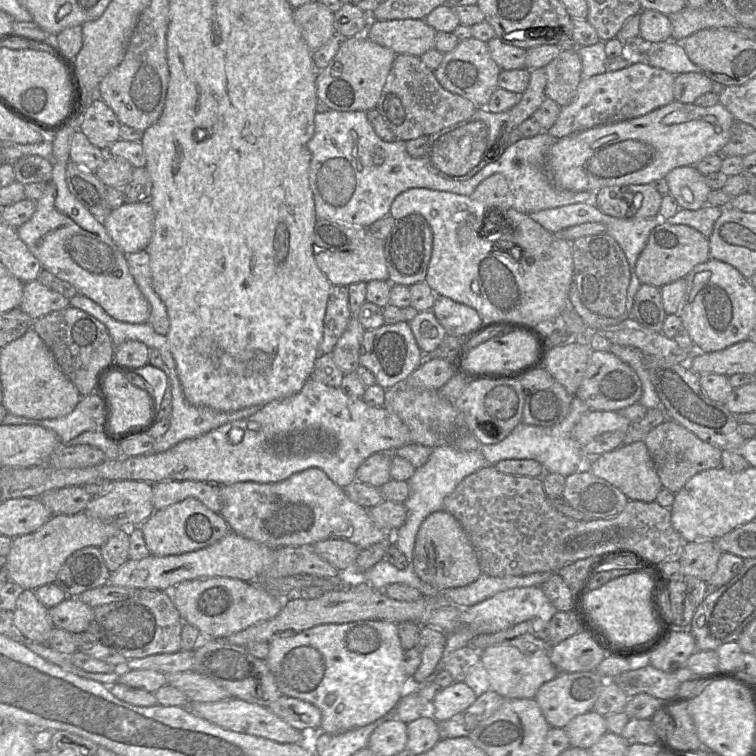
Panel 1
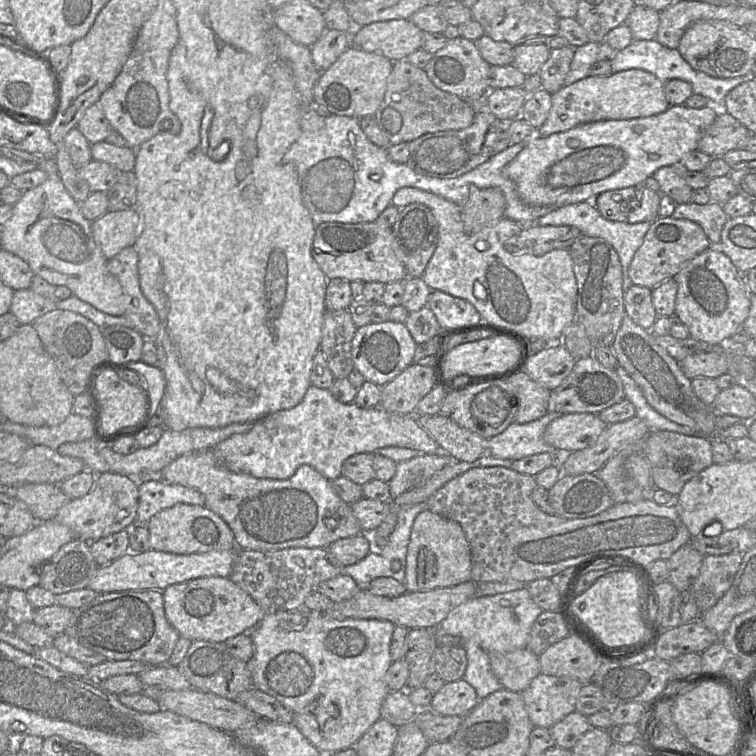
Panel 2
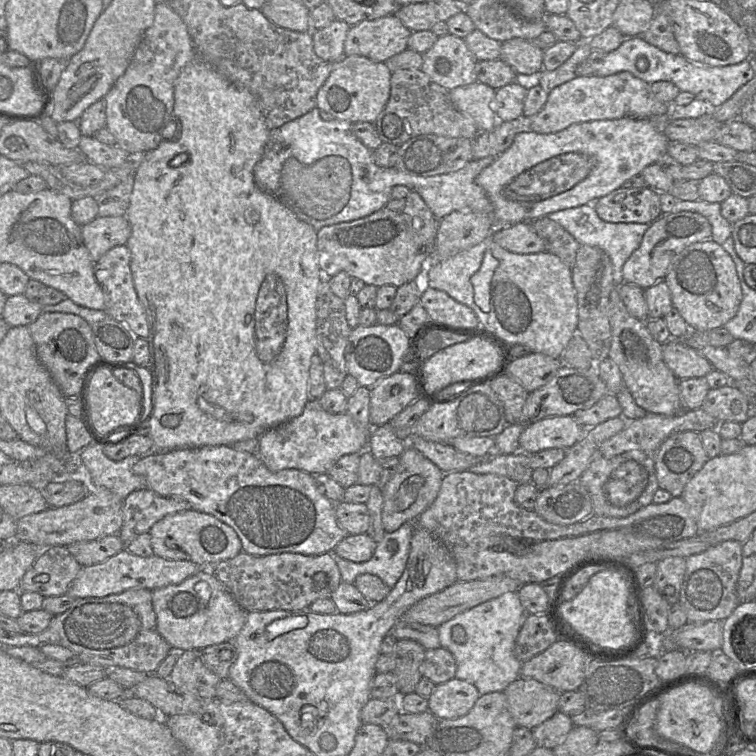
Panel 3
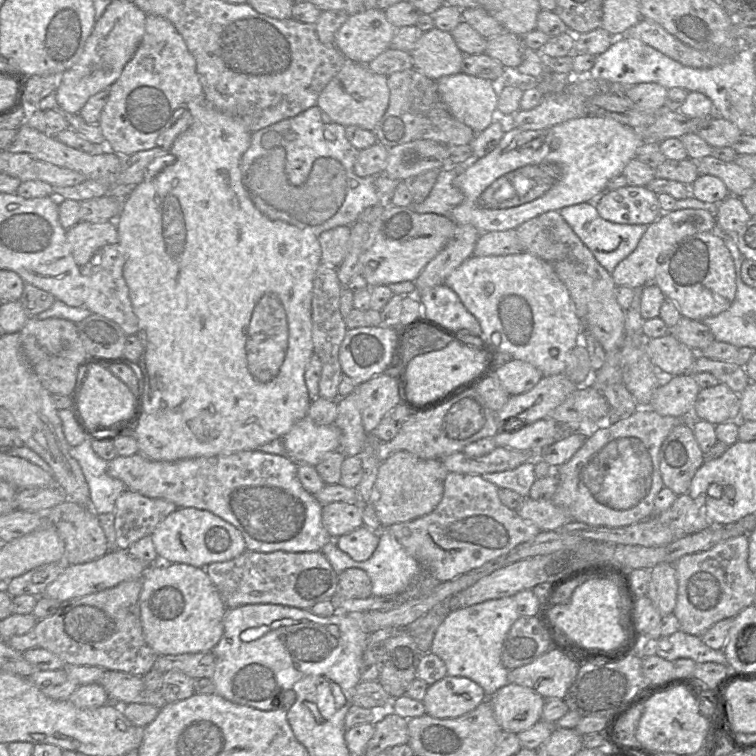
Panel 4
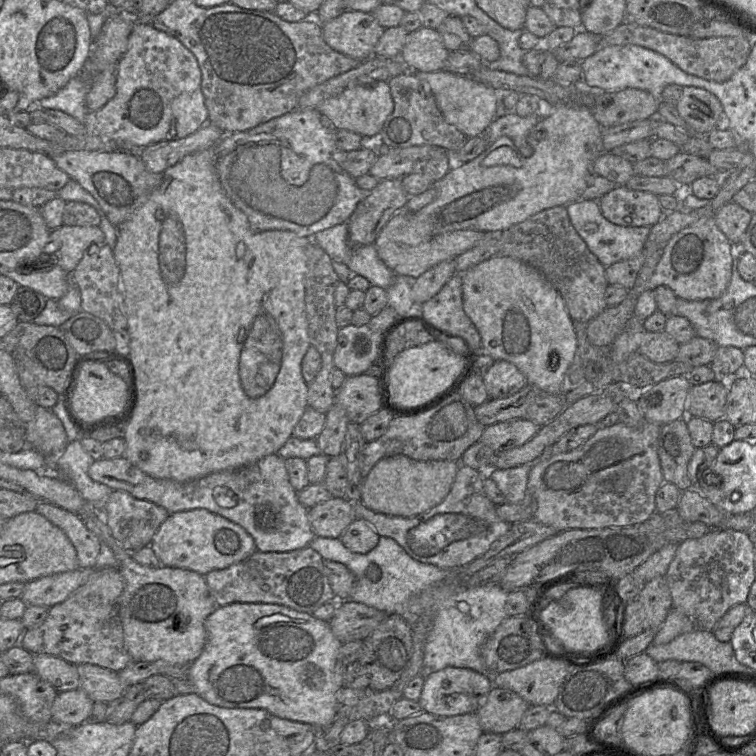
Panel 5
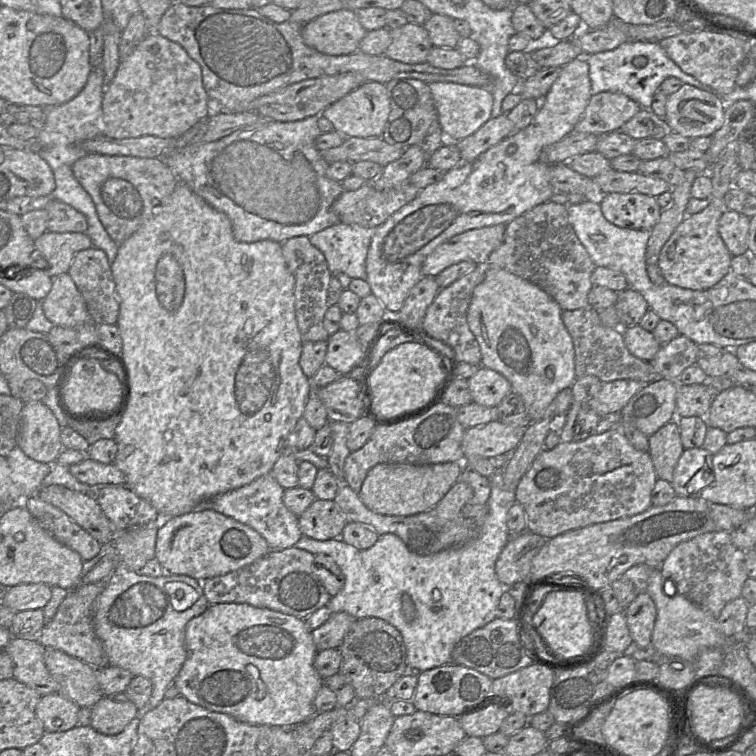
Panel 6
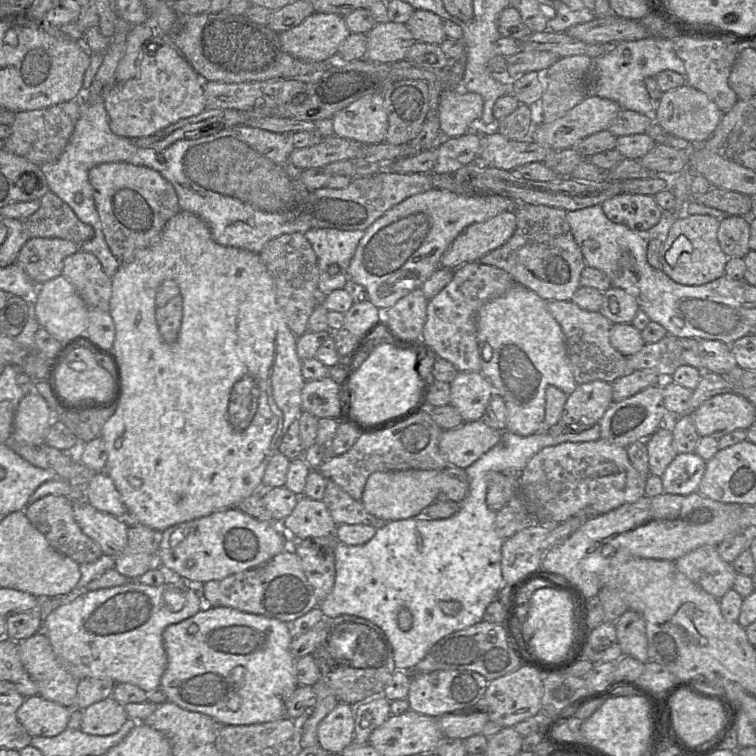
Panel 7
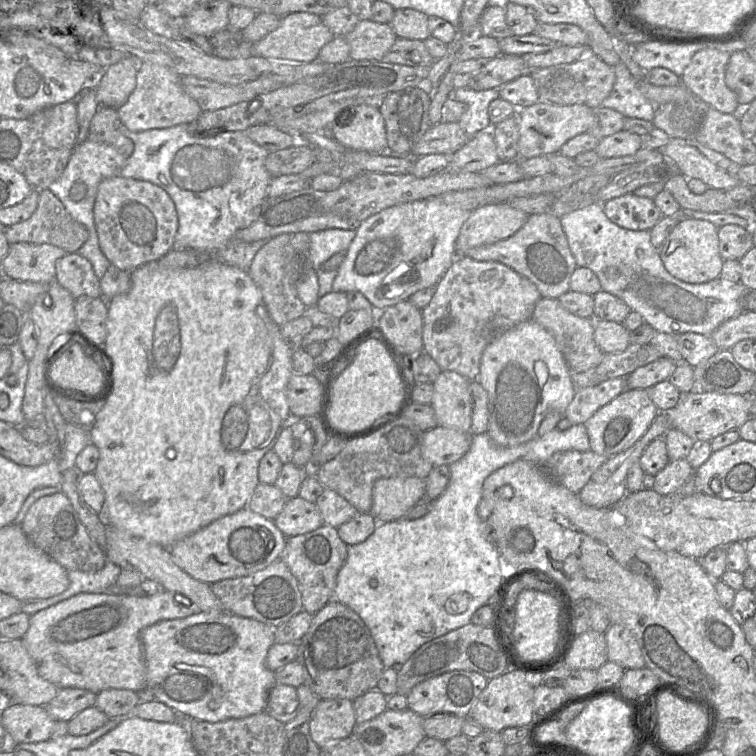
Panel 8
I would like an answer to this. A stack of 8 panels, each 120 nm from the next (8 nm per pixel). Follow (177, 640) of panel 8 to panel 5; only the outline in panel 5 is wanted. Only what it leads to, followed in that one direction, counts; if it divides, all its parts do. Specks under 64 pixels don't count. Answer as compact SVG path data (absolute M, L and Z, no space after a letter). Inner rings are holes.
M231 603L217 606L204 622L206 630L206 644L200 656L193 661L188 668L186 678L192 682L196 694L208 703L224 708L258 708L268 711L270 714L305 724L310 724L317 729L325 730L337 718L339 705L336 700L336 692L343 686L343 664L338 659L338 652L342 645L331 631L328 622L319 620L313 615L299 612L292 608L278 604L267 603Z

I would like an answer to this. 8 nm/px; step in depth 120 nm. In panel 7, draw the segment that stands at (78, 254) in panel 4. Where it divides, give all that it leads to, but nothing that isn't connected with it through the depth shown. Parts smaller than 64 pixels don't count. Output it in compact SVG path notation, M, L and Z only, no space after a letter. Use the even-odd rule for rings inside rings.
M30 238L16 258L27 276L41 285L62 275L64 260L78 252L81 244L59 238Z

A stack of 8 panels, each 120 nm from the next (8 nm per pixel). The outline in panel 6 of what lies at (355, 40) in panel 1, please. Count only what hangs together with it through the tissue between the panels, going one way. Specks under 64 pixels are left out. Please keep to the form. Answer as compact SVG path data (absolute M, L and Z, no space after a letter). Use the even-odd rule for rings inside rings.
M365 82L343 98L328 106L320 115L327 118L335 131L348 137L379 138L390 114L386 84Z

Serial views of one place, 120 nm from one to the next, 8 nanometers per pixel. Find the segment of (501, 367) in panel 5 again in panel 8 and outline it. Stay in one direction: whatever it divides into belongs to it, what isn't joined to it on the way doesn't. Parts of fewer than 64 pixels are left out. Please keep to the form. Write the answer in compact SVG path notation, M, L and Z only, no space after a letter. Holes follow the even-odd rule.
M444 370L433 382L431 406L438 426L470 432L473 409L470 381L457 372Z

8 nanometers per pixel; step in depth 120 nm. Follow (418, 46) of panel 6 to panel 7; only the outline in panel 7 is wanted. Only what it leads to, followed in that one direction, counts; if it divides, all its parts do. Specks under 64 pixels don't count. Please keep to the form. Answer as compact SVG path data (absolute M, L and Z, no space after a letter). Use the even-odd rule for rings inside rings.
M376 23L366 33L368 45L365 59L378 63L394 63L405 59L415 40L403 23Z

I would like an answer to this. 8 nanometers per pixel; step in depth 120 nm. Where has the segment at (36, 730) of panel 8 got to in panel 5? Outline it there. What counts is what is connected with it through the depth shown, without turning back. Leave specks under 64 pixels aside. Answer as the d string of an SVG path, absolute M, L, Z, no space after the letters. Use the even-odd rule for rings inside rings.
M81 689L58 693L51 708L52 721L76 727L90 719L94 701Z

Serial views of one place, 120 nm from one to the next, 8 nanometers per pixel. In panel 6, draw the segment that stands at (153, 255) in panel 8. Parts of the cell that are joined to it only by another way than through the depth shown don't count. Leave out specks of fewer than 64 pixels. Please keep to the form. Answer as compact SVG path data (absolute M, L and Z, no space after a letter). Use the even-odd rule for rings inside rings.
M87 154L73 164L72 171L91 196L104 229L118 245L144 224L178 183L161 158Z

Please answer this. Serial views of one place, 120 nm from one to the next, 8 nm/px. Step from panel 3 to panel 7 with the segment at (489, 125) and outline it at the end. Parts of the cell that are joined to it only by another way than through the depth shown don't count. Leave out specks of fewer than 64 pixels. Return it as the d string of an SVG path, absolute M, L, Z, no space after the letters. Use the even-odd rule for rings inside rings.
M444 88L439 99L438 117L443 138L466 134L474 120L480 120L484 101L481 95L461 88Z

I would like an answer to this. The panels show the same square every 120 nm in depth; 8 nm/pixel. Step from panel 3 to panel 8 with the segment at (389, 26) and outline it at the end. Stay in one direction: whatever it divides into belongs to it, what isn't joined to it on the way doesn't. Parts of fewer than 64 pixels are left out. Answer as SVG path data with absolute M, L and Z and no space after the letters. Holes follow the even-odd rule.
M294 12L283 16L274 31L253 44L253 54L265 58L311 63L318 60L322 47L334 37L332 31L323 23L321 16L307 12Z

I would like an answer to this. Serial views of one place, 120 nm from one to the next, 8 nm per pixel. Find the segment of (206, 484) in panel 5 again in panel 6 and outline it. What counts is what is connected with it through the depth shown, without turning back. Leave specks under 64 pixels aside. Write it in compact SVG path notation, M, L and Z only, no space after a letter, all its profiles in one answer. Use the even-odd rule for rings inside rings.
M89 458L70 466L70 473L94 490L105 485L125 485L124 474L114 464L103 464ZM268 473L245 486L205 499L194 510L212 510L231 517L257 531L271 550L283 550L293 547L302 537L298 516L283 503L284 490L272 474Z

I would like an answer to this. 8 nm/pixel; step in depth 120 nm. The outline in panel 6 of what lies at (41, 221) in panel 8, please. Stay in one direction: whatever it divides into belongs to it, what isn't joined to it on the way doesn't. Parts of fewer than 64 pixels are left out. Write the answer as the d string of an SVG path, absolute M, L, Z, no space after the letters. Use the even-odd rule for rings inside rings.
M53 199L45 209L48 232L86 233L88 223L85 215L72 206Z

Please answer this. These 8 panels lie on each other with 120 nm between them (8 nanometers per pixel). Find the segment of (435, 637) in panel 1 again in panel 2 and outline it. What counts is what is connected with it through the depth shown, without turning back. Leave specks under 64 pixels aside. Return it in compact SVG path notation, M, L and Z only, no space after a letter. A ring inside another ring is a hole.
M409 629L406 644L407 651L403 658L409 667L406 688L411 690L423 686L434 673L433 653L438 647L434 629Z

